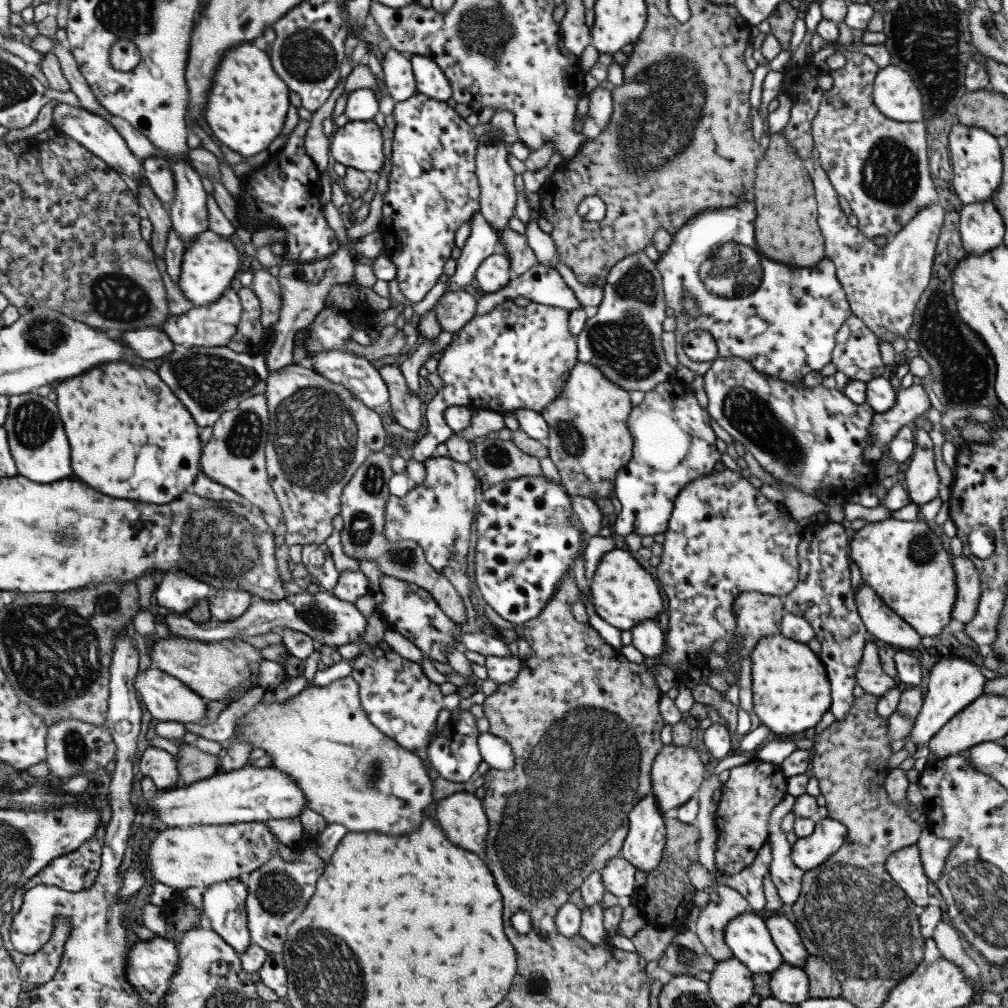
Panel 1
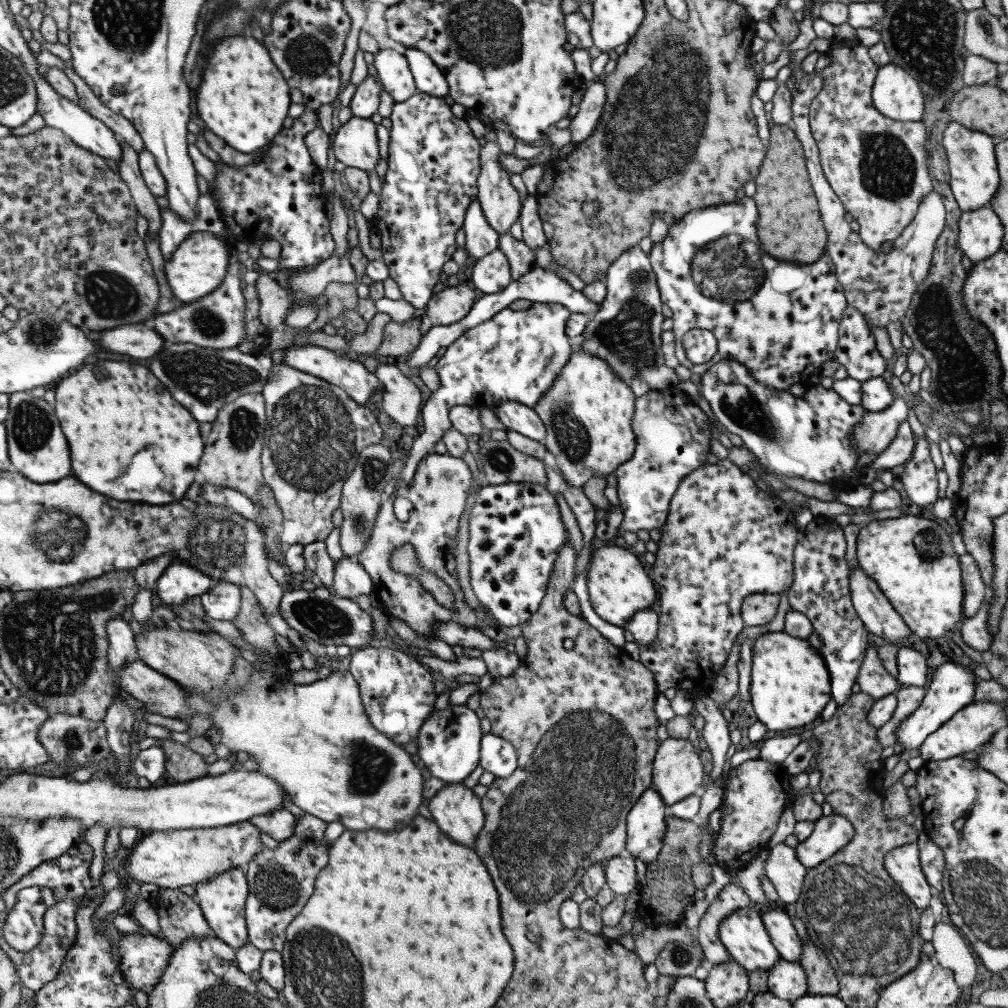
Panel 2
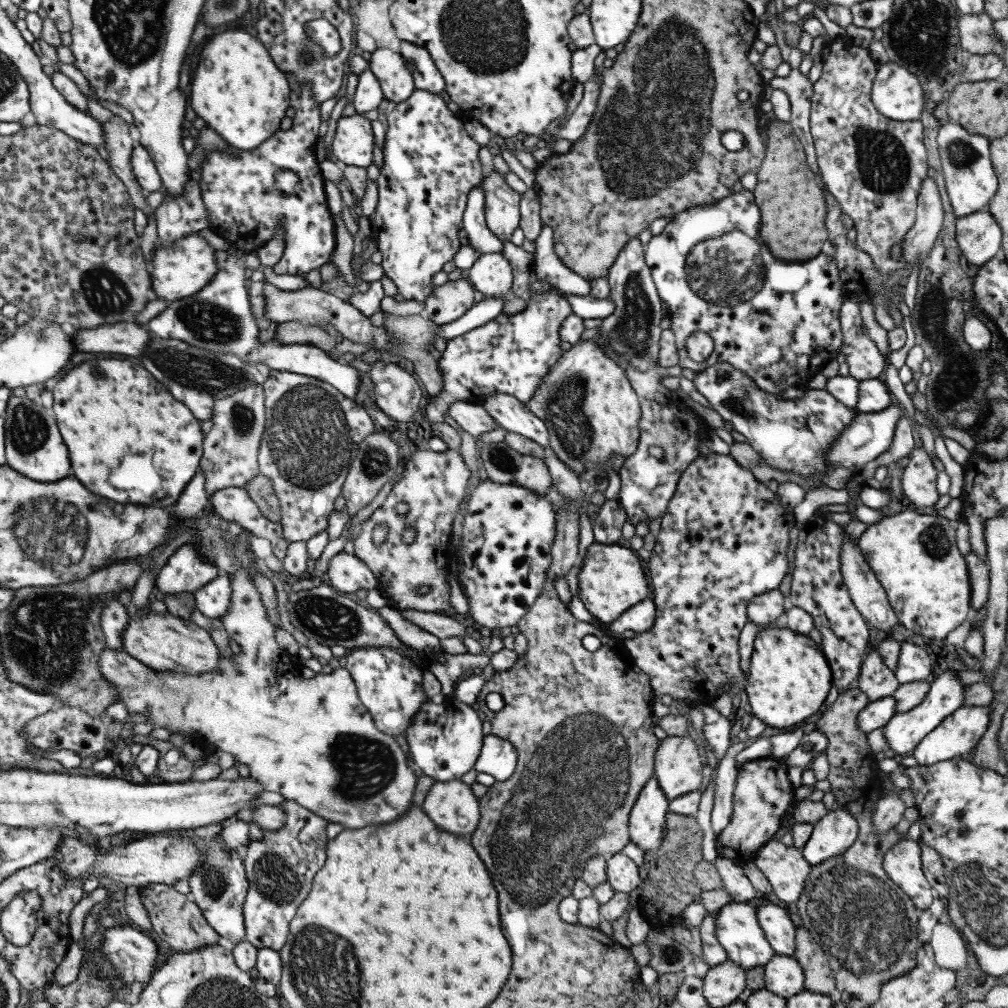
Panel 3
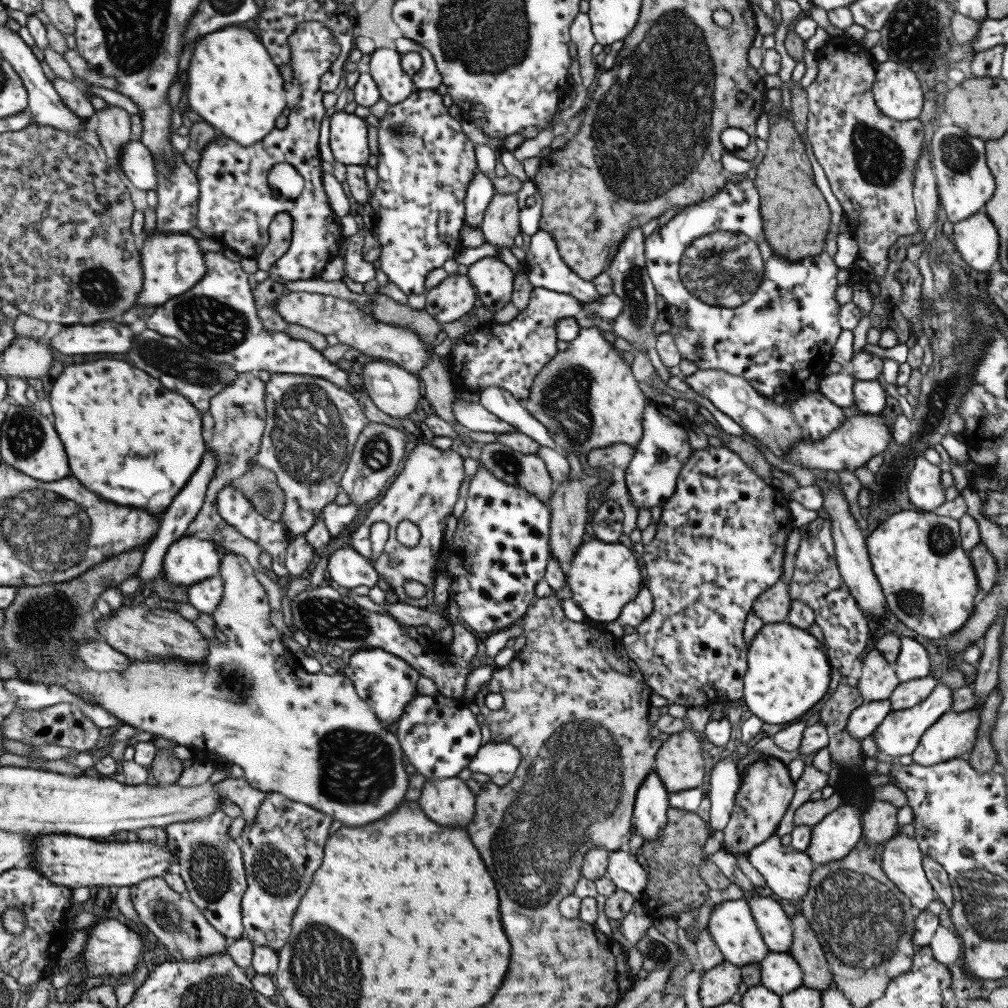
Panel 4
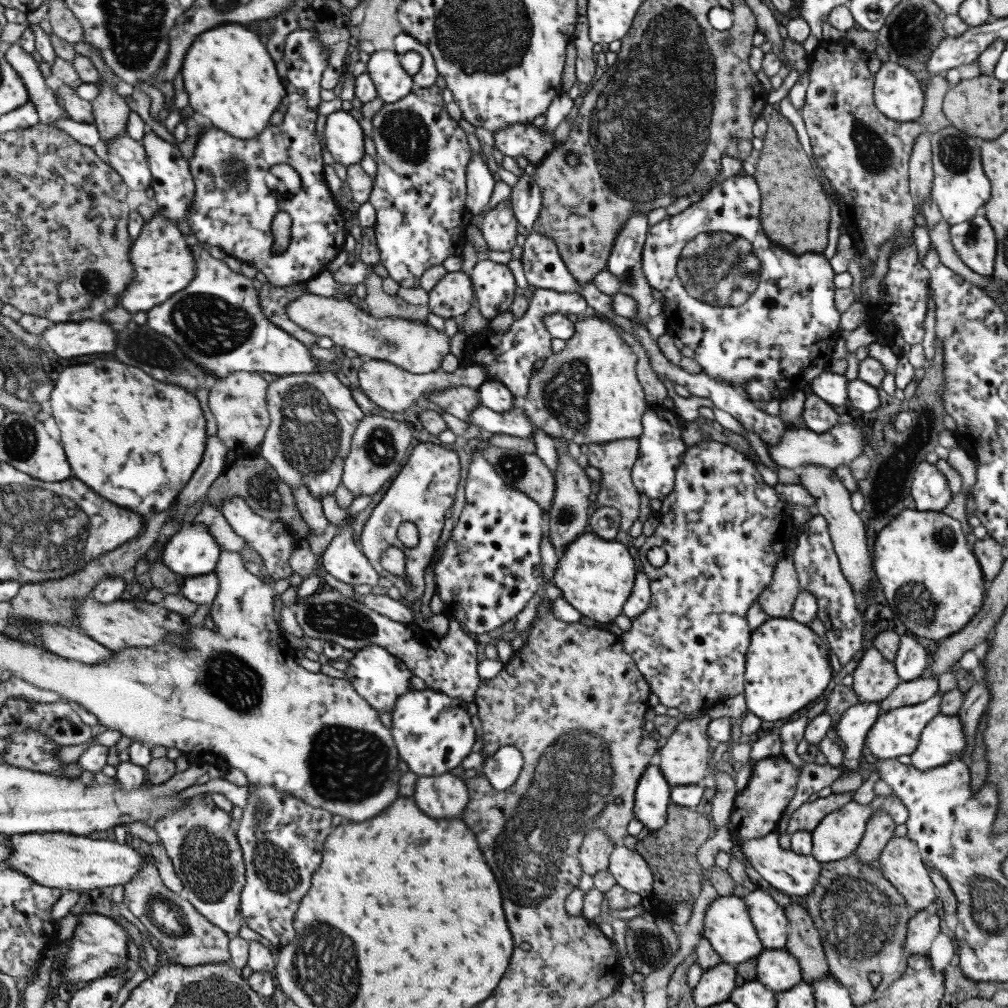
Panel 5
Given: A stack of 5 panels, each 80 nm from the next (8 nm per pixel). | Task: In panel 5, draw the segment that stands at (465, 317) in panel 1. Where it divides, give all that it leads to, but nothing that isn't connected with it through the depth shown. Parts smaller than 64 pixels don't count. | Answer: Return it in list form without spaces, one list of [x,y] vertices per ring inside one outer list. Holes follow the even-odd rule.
[[[462,271],[446,272],[427,292],[429,312],[447,318],[460,318],[475,303],[470,278]]]

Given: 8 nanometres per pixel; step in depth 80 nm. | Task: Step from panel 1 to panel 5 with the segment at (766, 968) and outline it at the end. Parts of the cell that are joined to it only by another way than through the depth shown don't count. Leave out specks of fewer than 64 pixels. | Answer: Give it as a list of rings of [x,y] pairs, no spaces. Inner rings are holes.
[[[734,895],[717,897],[707,906],[703,917],[702,937],[709,942],[722,962],[729,965],[739,964],[750,958],[755,959],[763,950],[751,924],[744,900]]]

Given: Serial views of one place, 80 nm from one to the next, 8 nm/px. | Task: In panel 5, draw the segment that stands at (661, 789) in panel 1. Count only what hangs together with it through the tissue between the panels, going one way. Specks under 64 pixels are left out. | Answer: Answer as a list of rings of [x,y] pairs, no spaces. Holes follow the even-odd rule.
[[[707,715],[692,718],[681,718],[673,732],[667,737],[665,745],[656,753],[655,762],[671,787],[686,784],[702,784],[702,778],[707,772],[709,754],[709,737],[706,733],[707,723],[711,719]]]

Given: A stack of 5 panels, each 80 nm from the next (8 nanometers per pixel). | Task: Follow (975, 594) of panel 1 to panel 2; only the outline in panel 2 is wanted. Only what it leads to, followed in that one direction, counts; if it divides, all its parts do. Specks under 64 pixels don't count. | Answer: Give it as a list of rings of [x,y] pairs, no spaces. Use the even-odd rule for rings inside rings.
[[[969,554],[958,556],[957,560],[959,560],[961,588],[963,588],[961,616],[966,619],[978,612],[978,608],[987,598],[987,589],[981,580],[975,560]]]

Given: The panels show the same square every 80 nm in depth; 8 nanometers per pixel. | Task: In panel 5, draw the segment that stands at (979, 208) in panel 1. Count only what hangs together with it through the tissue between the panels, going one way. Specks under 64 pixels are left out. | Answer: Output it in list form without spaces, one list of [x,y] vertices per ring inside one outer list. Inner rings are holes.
[[[973,216],[949,229],[949,240],[969,272],[989,276],[993,272],[995,240],[984,216]]]

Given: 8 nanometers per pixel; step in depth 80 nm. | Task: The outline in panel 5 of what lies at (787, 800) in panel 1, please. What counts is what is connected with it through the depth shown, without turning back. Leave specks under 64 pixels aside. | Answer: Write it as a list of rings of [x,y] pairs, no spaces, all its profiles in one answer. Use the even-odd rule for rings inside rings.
[[[775,830],[767,836],[741,841],[740,850],[750,866],[760,874],[761,885],[768,885],[787,896],[806,895],[817,882],[821,865],[810,854],[799,855],[790,849],[781,850],[778,845],[778,832]]]

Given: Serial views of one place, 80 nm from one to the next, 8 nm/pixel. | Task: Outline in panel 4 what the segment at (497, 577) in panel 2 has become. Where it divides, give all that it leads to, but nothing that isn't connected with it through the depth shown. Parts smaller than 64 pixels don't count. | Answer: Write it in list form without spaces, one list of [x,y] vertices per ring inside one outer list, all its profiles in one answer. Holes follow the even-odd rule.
[[[480,463],[462,495],[465,508],[451,540],[455,553],[450,552],[441,569],[447,573],[448,593],[455,593],[461,620],[476,633],[491,634],[513,625],[535,601],[534,587],[544,580],[550,556],[550,512],[547,503],[505,484]]]

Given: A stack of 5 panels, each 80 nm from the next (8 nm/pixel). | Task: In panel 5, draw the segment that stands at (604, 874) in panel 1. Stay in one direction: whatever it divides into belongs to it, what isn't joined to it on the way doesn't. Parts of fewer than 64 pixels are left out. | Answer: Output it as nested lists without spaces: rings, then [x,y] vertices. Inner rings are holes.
[[[615,844],[608,856],[608,867],[606,869],[614,876],[615,882],[625,890],[640,894],[642,897],[651,893],[652,872],[637,851],[629,849],[622,844]]]

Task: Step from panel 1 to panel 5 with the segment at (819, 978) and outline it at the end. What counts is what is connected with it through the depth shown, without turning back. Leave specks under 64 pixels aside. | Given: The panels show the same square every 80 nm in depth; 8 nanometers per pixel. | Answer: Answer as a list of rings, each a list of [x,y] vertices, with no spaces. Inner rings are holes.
[[[789,902],[782,908],[788,922],[788,933],[784,948],[797,959],[802,980],[811,984],[828,974],[820,938],[806,908]]]

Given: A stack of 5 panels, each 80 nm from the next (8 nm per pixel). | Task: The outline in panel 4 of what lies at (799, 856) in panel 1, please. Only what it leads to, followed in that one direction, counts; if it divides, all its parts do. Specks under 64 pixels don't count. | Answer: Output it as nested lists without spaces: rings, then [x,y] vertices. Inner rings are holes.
[[[843,804],[828,812],[815,826],[811,827],[810,841],[804,853],[817,867],[831,860],[839,860],[847,856],[858,843],[862,834],[862,812],[855,805]]]

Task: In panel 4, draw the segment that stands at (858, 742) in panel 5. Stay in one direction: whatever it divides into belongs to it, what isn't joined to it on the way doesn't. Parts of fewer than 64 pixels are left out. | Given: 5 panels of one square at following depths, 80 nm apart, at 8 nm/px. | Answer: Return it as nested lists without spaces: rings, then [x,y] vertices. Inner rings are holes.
[[[889,700],[867,701],[861,703],[848,714],[845,730],[849,736],[857,740],[866,739],[891,711]]]

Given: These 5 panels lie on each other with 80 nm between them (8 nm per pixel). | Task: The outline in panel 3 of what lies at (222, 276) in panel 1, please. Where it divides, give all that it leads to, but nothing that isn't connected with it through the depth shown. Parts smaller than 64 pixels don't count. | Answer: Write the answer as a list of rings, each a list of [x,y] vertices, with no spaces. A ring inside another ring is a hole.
[[[198,233],[184,236],[165,246],[158,243],[151,261],[148,262],[151,264],[151,272],[148,273],[152,294],[170,303],[200,291],[215,274],[214,250]]]

